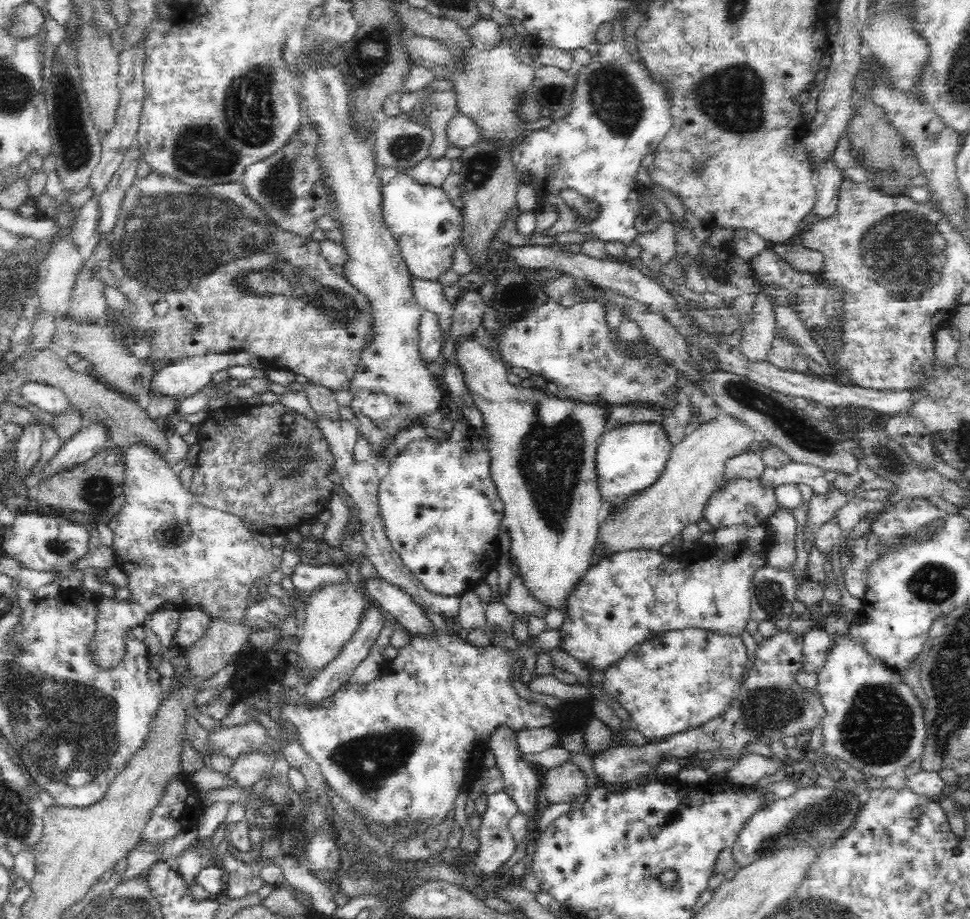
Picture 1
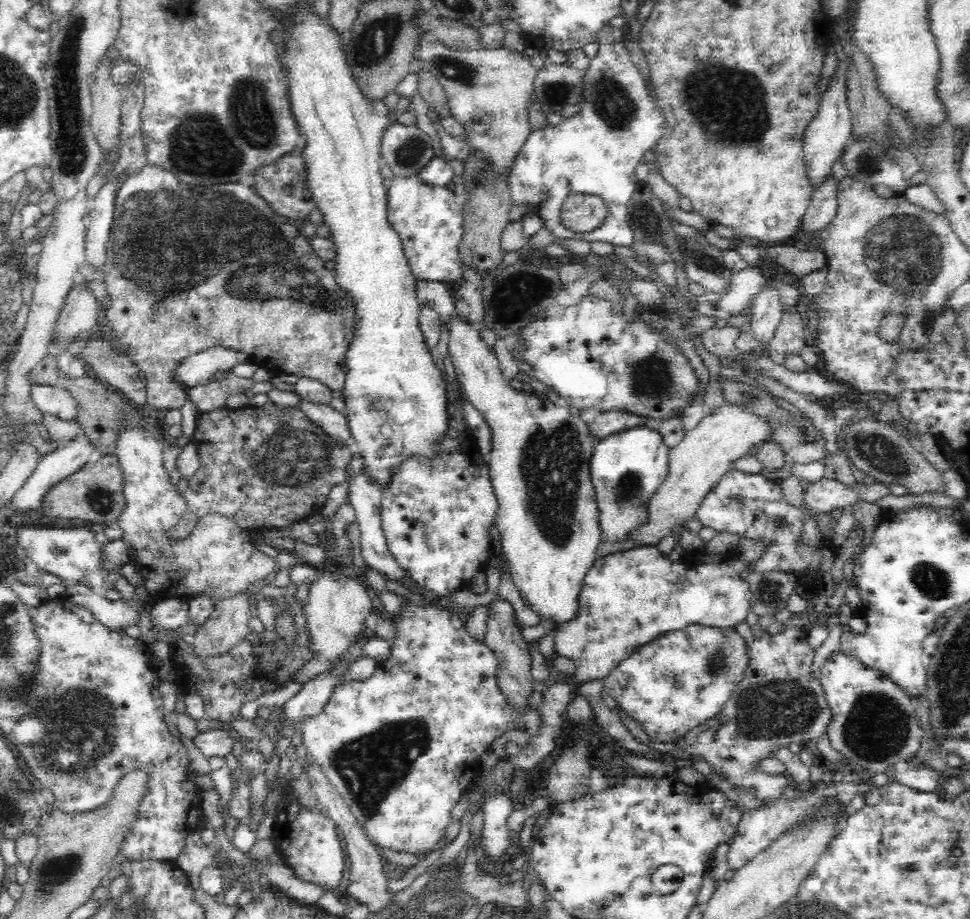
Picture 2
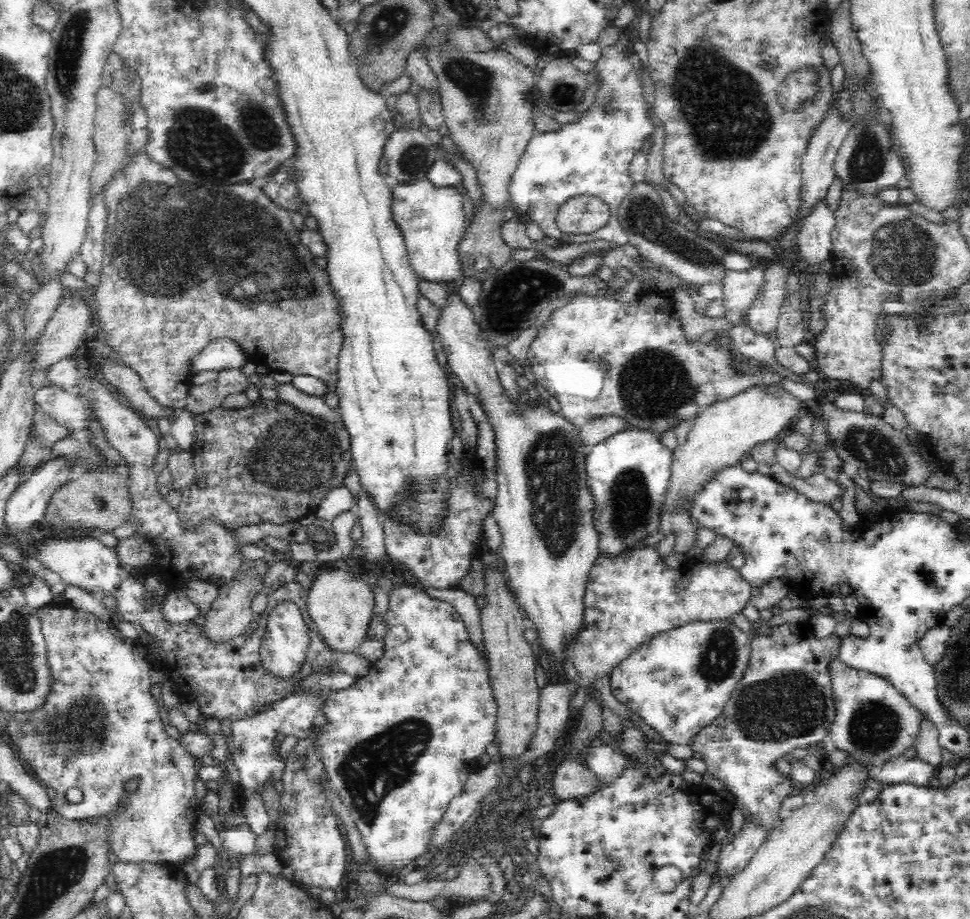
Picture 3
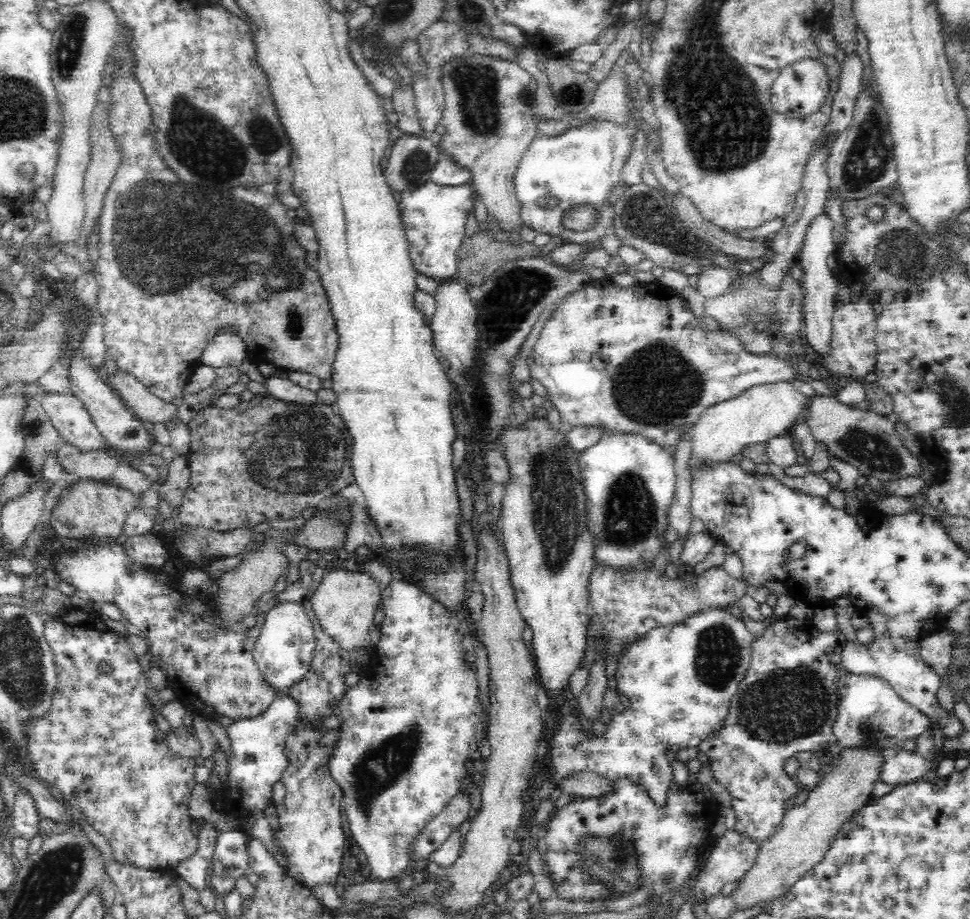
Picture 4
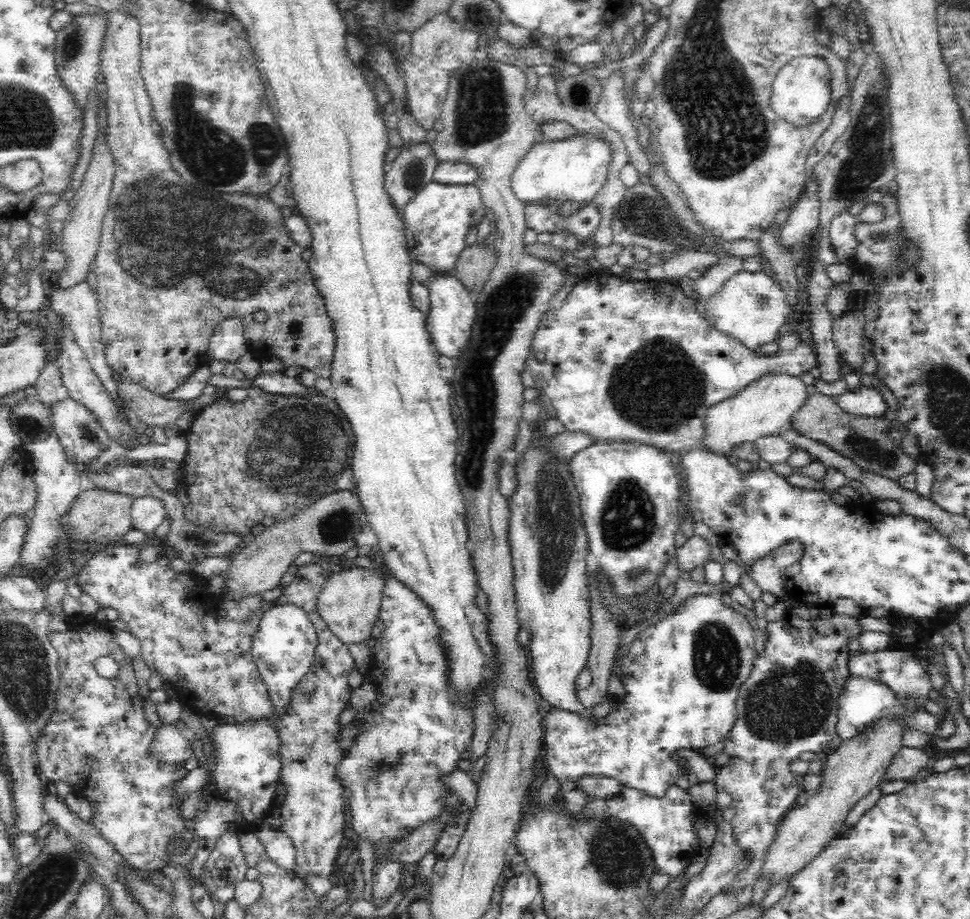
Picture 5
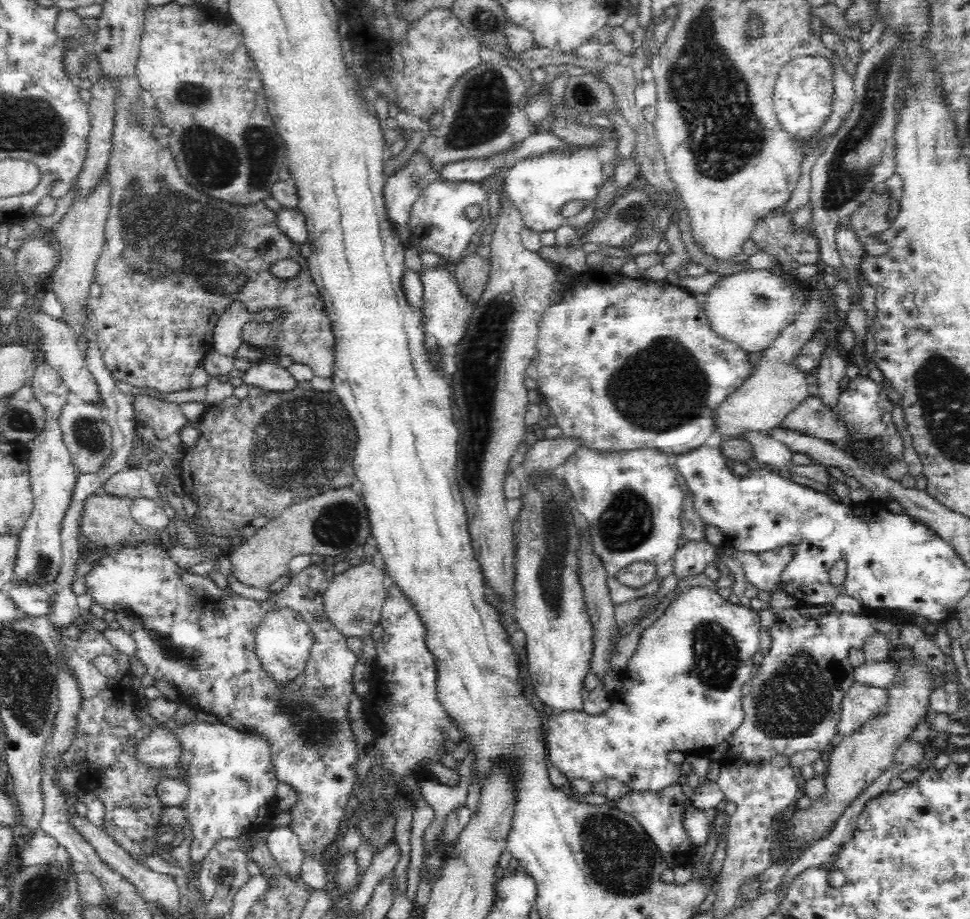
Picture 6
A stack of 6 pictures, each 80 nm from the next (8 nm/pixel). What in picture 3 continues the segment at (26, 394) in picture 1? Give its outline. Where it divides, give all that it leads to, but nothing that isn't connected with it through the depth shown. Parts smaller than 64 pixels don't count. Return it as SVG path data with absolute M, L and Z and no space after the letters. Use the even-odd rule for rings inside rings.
M54 384L42 386L35 391L36 404L50 416L58 425L72 430L72 436L77 431L86 433L87 409L83 399L77 393L69 393L66 389Z

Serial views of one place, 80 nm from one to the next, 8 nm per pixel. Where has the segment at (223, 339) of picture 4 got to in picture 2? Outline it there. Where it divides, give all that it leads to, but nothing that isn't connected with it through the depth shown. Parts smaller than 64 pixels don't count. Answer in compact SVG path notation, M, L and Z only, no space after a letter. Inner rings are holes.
M216 346L216 348L208 348L204 352L188 356L170 374L170 379L188 394L190 388L213 380L216 372L227 372L236 364L247 362L249 360L243 353Z

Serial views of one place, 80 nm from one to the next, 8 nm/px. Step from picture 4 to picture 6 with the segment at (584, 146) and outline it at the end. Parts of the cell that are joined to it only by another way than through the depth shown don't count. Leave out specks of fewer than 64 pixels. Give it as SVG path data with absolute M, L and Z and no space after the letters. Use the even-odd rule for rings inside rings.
M578 146L574 152L564 152L564 154L552 152L544 156L526 158L506 170L500 192L518 211L526 228L542 233L570 225L578 232L582 232L598 217L592 202L604 188L603 166L604 163L598 157L597 148L579 148ZM568 202L582 202L584 210L580 210L575 216L562 216L562 208Z

